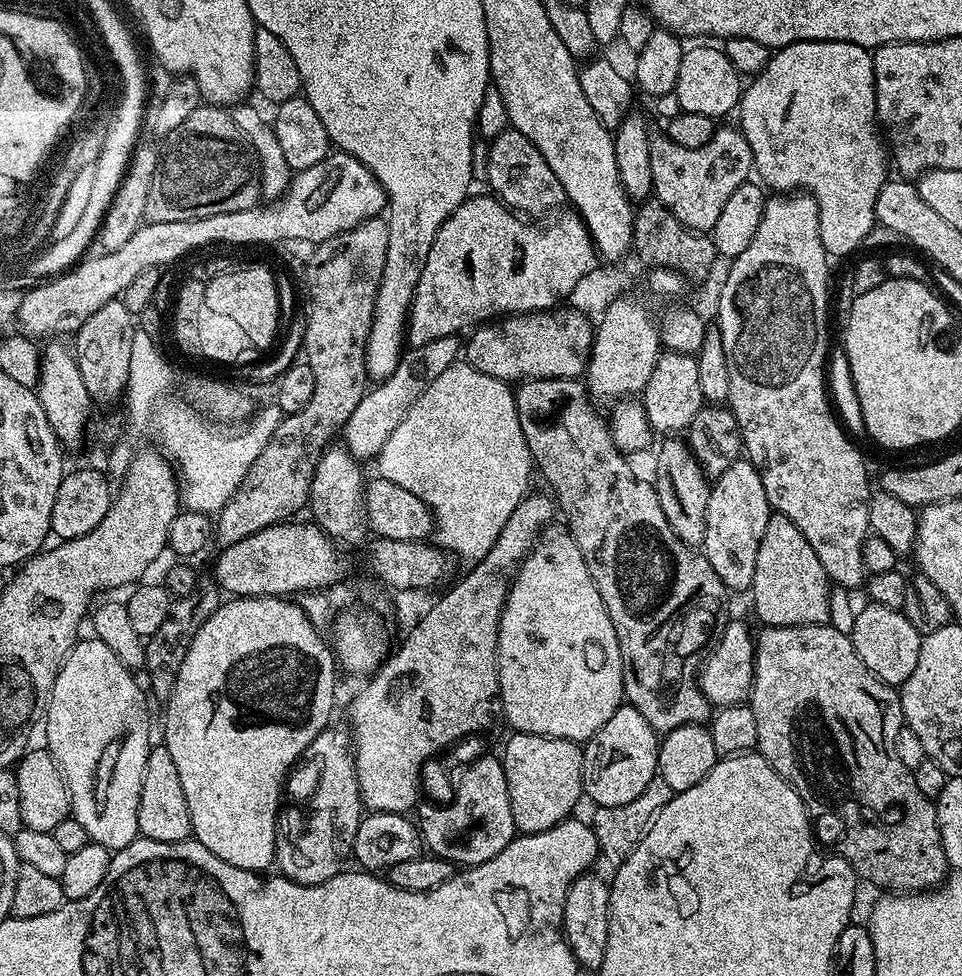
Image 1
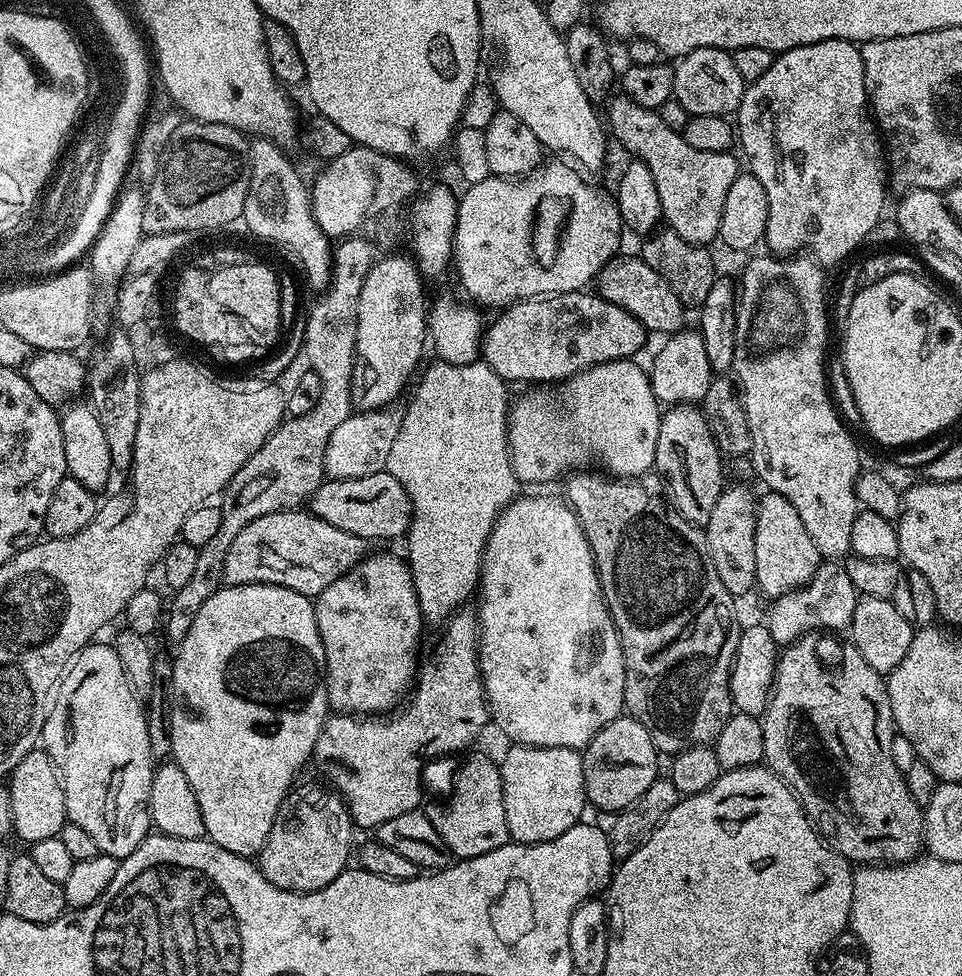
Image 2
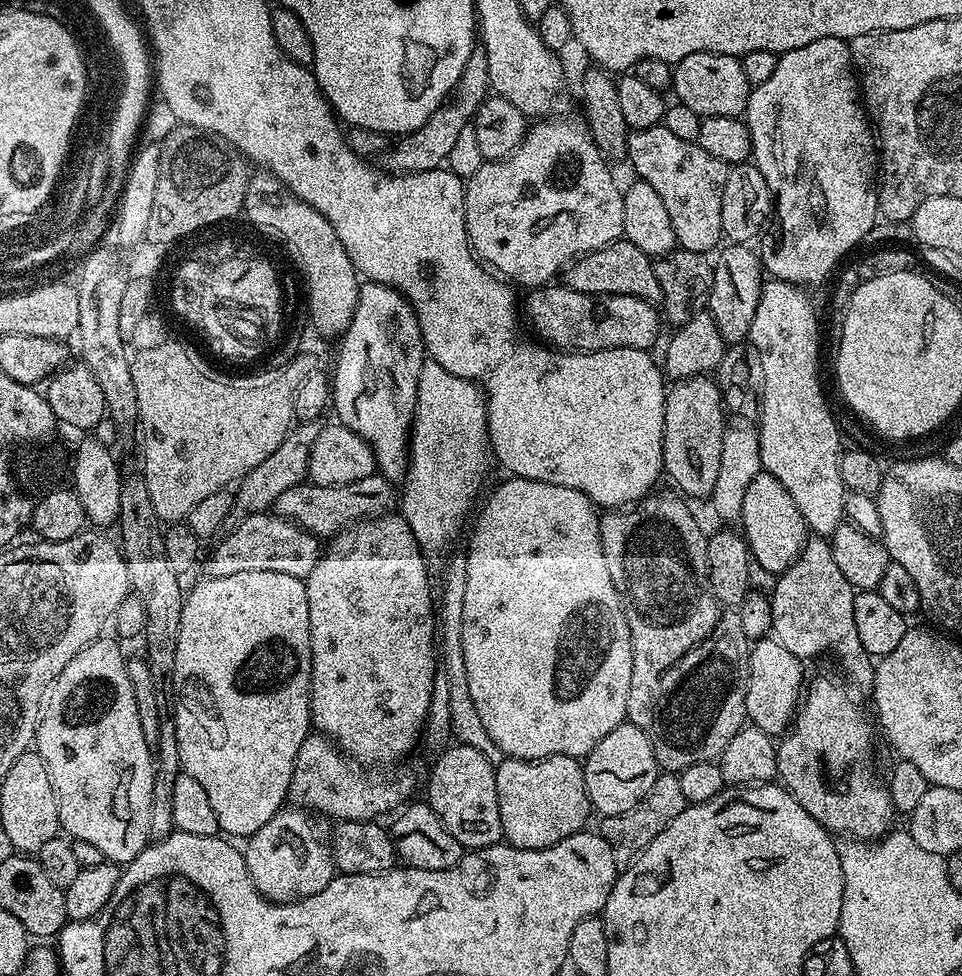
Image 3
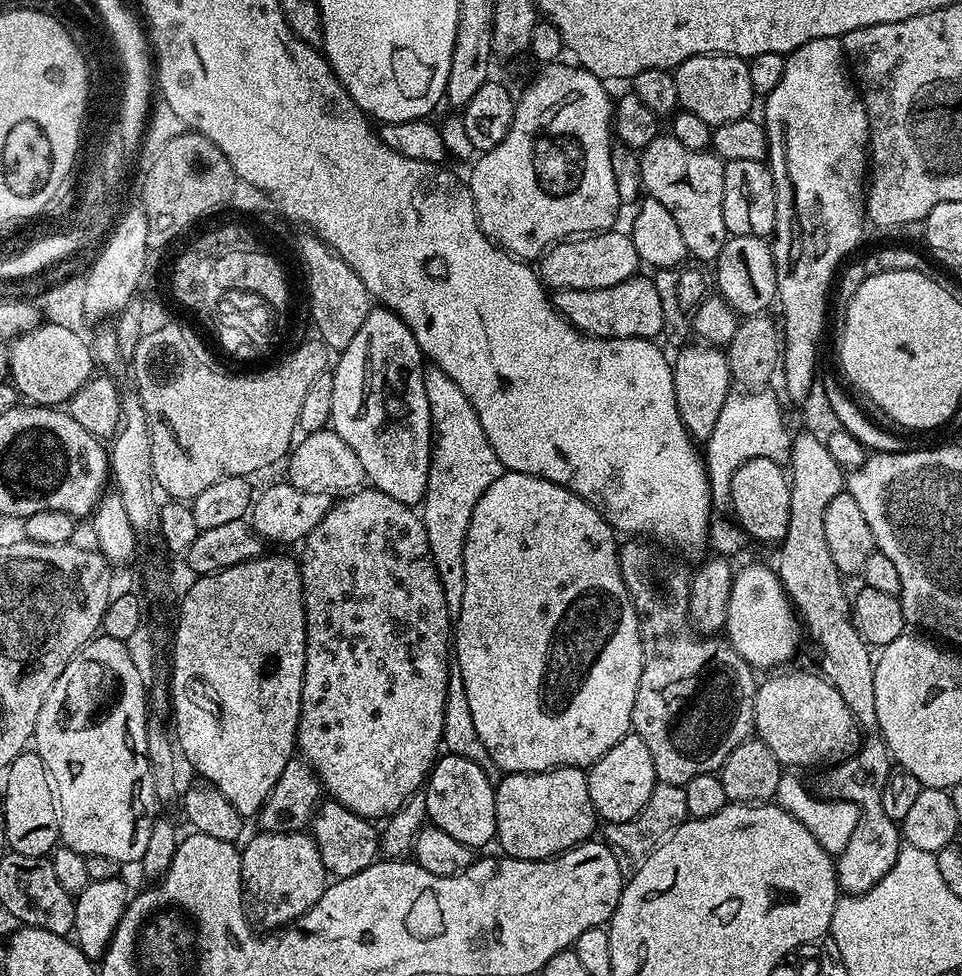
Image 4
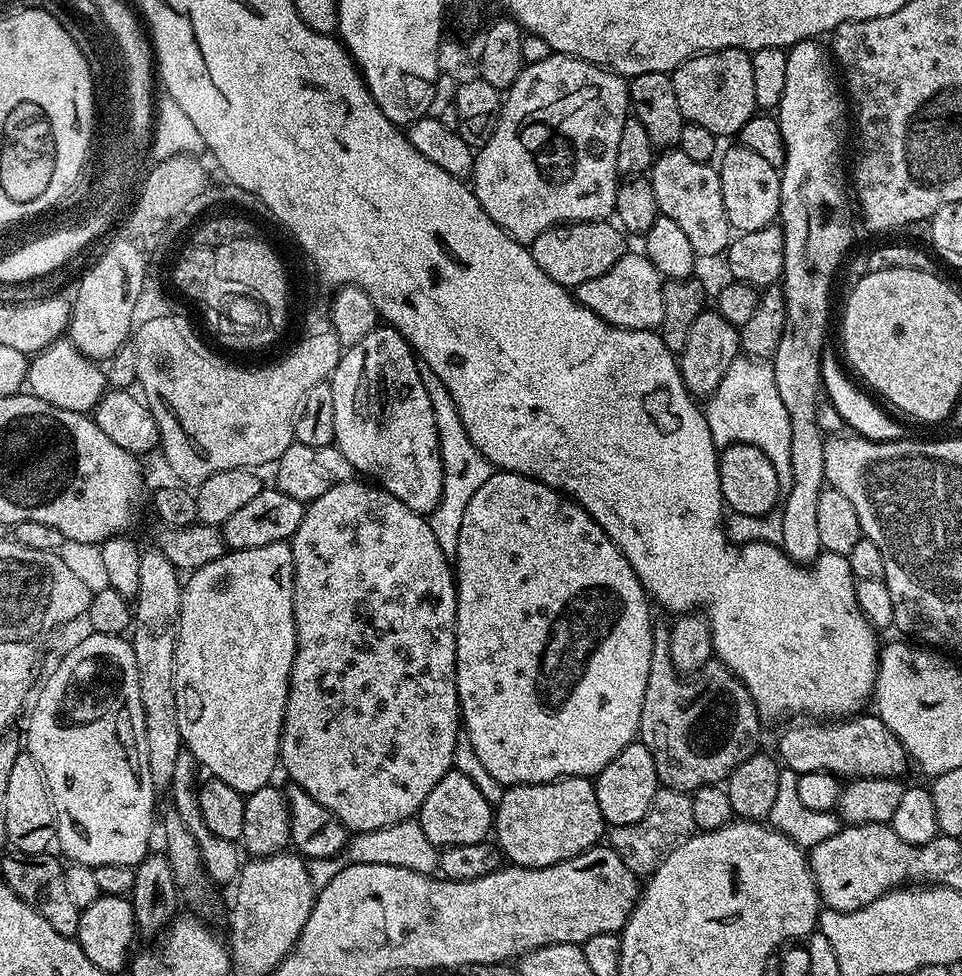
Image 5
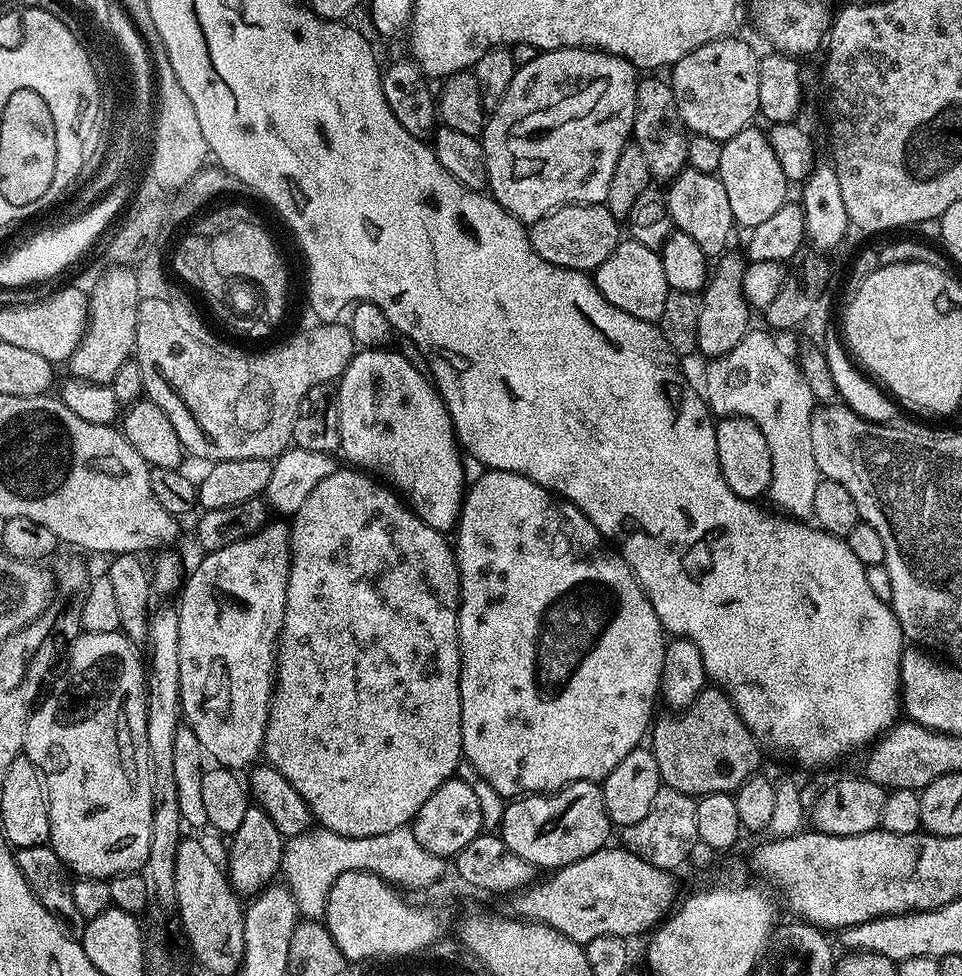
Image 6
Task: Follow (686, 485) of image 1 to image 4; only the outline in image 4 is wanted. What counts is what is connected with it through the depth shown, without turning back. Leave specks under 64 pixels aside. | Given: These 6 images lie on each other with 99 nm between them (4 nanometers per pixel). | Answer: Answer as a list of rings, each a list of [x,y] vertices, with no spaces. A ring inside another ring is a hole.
[[[688,344],[679,349],[680,354],[672,362],[672,377],[680,417],[689,434],[704,442],[711,437],[718,414],[722,414],[722,406],[732,388],[732,379],[727,353],[723,349],[713,345],[697,345]]]

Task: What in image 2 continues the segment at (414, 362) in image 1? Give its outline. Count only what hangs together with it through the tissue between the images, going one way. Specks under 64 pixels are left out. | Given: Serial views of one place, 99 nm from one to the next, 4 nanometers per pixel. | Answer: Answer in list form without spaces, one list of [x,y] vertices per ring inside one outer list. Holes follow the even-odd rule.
[[[396,406],[356,410],[342,422],[342,426],[334,429],[330,440],[326,442],[324,454],[324,471],[331,479],[366,478],[366,474],[378,474],[388,467],[390,450],[394,446],[394,438],[398,438],[398,430],[402,426],[403,411]]]

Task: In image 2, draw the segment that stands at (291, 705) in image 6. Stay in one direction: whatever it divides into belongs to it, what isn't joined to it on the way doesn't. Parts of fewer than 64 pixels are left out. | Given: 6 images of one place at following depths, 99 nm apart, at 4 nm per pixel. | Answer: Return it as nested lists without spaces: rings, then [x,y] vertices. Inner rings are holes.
[[[375,552],[330,582],[330,586],[326,586],[314,600],[318,634],[324,651],[328,707],[336,714],[376,714],[379,708],[391,709],[409,695],[418,675],[416,655],[420,652],[420,631],[425,631],[426,625],[418,606],[412,571],[401,557],[399,560],[388,552]]]

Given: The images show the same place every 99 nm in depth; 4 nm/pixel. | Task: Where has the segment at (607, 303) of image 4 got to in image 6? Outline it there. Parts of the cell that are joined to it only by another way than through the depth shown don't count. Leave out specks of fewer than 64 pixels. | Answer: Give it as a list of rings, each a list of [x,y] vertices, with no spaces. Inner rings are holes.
[[[631,238],[621,239],[616,249],[598,266],[594,273],[596,289],[618,310],[626,310],[626,314],[634,314],[634,318],[642,318],[659,322],[662,318],[662,306],[666,306],[666,298],[670,291],[666,282],[666,274],[662,271],[660,253],[647,249]]]

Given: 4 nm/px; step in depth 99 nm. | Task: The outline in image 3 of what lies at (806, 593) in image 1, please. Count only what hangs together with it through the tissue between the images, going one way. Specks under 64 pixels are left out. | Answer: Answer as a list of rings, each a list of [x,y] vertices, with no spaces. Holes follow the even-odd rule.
[[[763,470],[754,477],[750,486],[746,486],[746,494],[738,513],[739,519],[739,527],[755,567],[759,571],[761,568],[764,572],[772,572],[771,574],[785,572],[800,557],[804,541],[810,536],[810,529],[798,506],[794,506],[794,498],[790,498],[790,490],[786,490],[786,486],[778,482],[778,478]]]

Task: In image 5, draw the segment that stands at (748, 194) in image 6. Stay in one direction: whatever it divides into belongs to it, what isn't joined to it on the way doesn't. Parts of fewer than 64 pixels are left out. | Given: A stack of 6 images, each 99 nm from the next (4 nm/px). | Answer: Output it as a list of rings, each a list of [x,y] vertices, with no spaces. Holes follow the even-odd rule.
[[[743,146],[723,149],[718,160],[718,171],[722,182],[722,198],[726,202],[726,214],[728,223],[732,225],[737,233],[762,230],[763,227],[773,223],[780,215],[780,173],[766,158],[758,158],[754,150]]]

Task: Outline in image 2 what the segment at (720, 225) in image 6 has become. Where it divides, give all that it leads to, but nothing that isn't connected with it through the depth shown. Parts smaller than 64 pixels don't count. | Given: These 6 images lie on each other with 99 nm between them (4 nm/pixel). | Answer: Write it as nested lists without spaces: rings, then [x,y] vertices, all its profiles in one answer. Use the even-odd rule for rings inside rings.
[[[616,95],[606,104],[607,127],[611,135],[612,132],[616,135],[617,142],[626,151],[632,152],[628,154],[650,166],[650,174],[654,174],[654,186],[658,186],[663,223],[671,232],[678,234],[678,238],[686,238],[686,242],[711,245],[711,240],[715,241],[720,235],[726,193],[730,186],[734,186],[734,178],[740,175],[742,164],[732,157],[731,151],[694,150],[694,146],[690,146],[681,133],[670,130],[670,126],[662,122],[657,109],[638,106],[638,102],[628,96]]]

